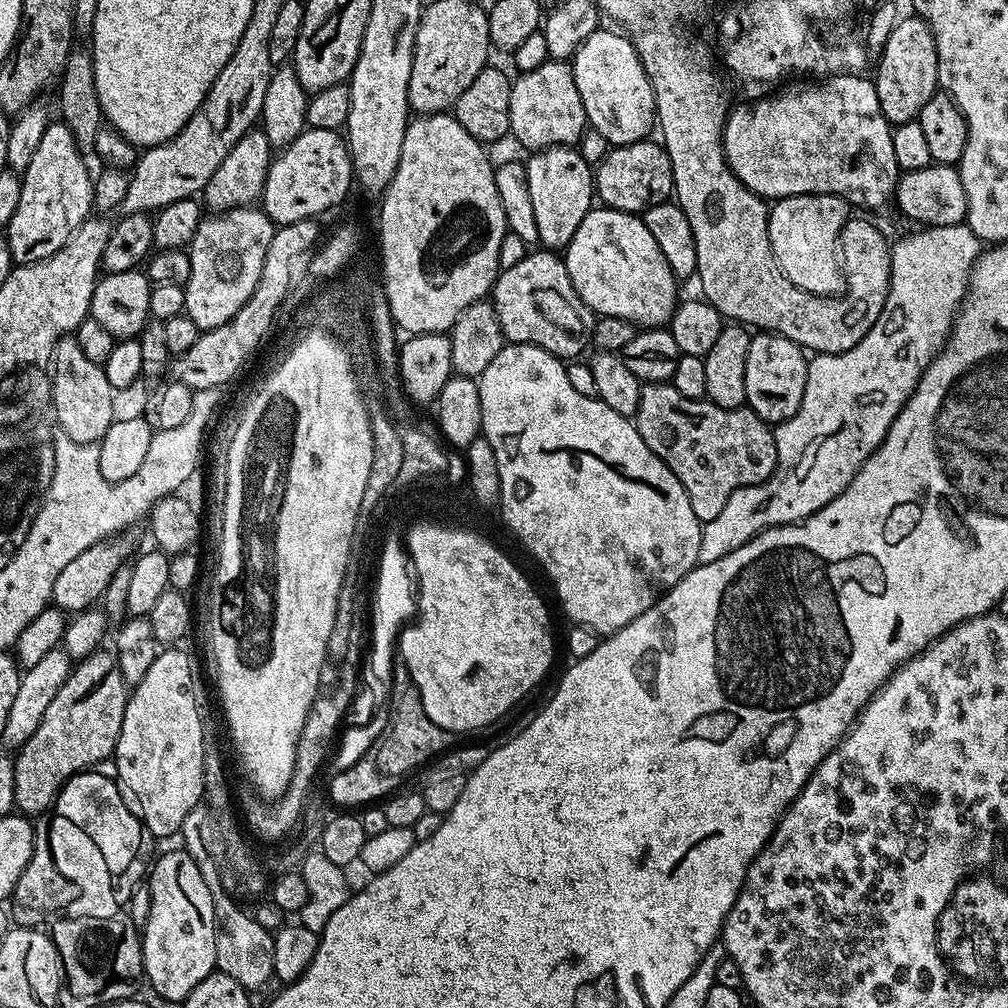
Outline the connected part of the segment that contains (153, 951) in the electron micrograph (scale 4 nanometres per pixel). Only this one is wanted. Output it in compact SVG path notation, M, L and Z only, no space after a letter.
M185 850L164 852L152 868L152 881L147 881L147 888L152 891L150 898L150 918L142 926L142 947L144 950L143 979L164 1000L183 1002L190 990L202 982L216 968L215 934L216 920L214 902L210 889L199 870L194 858Z

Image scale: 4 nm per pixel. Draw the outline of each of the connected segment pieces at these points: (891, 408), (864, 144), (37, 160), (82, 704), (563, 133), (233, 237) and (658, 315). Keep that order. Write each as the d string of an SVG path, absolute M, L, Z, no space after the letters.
M967 223L937 228L924 226L916 231L920 232L912 232L902 237L897 244L895 241L891 245L890 286L886 302L882 306L882 314L878 314L878 322L870 326L862 342L837 356L816 354L809 359L802 406L774 428L778 450L775 472L759 486L751 484L734 490L726 506L722 506L722 514L701 527L699 563L718 562L718 558L738 550L738 546L765 528L775 528L777 524L797 524L822 510L826 502L838 498L838 494L846 490L857 470L886 438L894 418L898 418L922 374L932 359L943 350L948 333L952 331L952 321L964 302L964 293L968 291L968 275L972 273L972 264L982 251L981 241L977 240Z
M832 74L827 78L820 78L817 84L792 84L789 88L781 90L777 96L764 96L753 104L740 104L728 113L728 120L724 123L724 157L730 170L738 177L755 196L768 202L784 200L788 196L801 196L802 194L826 194L827 196L841 196L849 205L865 204L868 208L884 208L894 196L896 181L902 173L898 162L894 158L894 142L892 141L892 128L888 119L882 114L878 102L878 90L871 79L864 74Z
M63 122L49 123L30 166L22 174L22 199L6 225L8 245L16 264L33 264L50 258L72 233L93 215L93 173L88 173L85 153Z
M97 650L73 667L72 673L62 682L62 690L54 694L42 726L30 734L25 744L21 744L14 756L14 805L23 815L36 818L39 812L53 807L56 797L64 788L64 783L74 774L91 769L99 760L104 760L116 751L116 743L122 730L124 707L128 705L130 685L124 681L115 655L111 651Z
M547 60L538 70L521 72L510 90L510 132L527 150L576 146L589 127L578 86L574 86L571 63Z
M259 207L229 208L201 219L194 238L186 249L190 258L190 278L184 285L183 315L189 316L201 332L209 332L222 322L230 322L254 294L274 225Z
M593 206L586 218L582 218L582 226L574 234L562 256L566 270L570 274L570 282L574 282L574 290L590 306L597 317L617 316L626 318L626 322L635 324L641 329L658 328L667 325L676 311L678 295L676 284L678 277L670 270L670 262L666 262L666 254L654 242L654 234L646 230L643 219L631 212L620 212L616 208Z

